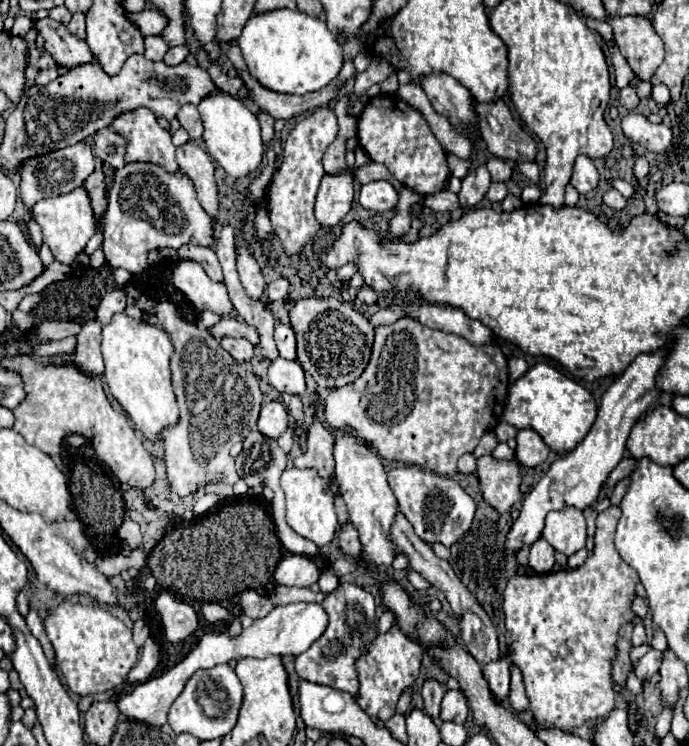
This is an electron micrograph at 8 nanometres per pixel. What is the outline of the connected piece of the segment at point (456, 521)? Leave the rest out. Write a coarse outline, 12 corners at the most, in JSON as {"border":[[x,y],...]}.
{"border":[[418,465],[388,469],[400,511],[424,543],[452,547],[474,499]]}

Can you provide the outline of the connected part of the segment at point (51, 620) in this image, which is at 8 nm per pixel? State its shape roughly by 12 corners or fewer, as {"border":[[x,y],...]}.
{"border":[[60,603],[44,631],[76,695],[114,689],[138,661],[100,605]]}

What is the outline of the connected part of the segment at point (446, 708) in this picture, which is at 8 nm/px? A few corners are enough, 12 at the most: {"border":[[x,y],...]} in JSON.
{"border":[[446,691],[440,719],[464,723],[468,713],[462,691]]}

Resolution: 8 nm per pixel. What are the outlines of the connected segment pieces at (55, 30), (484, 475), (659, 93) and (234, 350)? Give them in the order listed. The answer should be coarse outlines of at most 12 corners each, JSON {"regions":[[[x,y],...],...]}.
{"regions":[[[38,19],[60,67],[94,63],[88,45],[54,19]],[[478,459],[480,493],[496,511],[522,499],[518,461]],[[666,85],[652,87],[652,99],[658,105],[670,103]],[[222,337],[220,345],[236,359],[250,361],[254,347],[246,339]]]}

